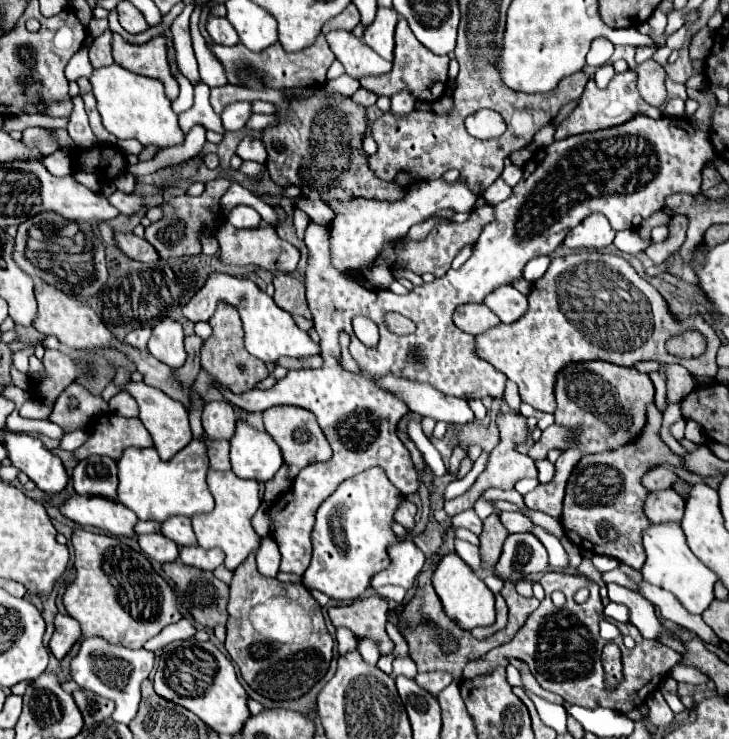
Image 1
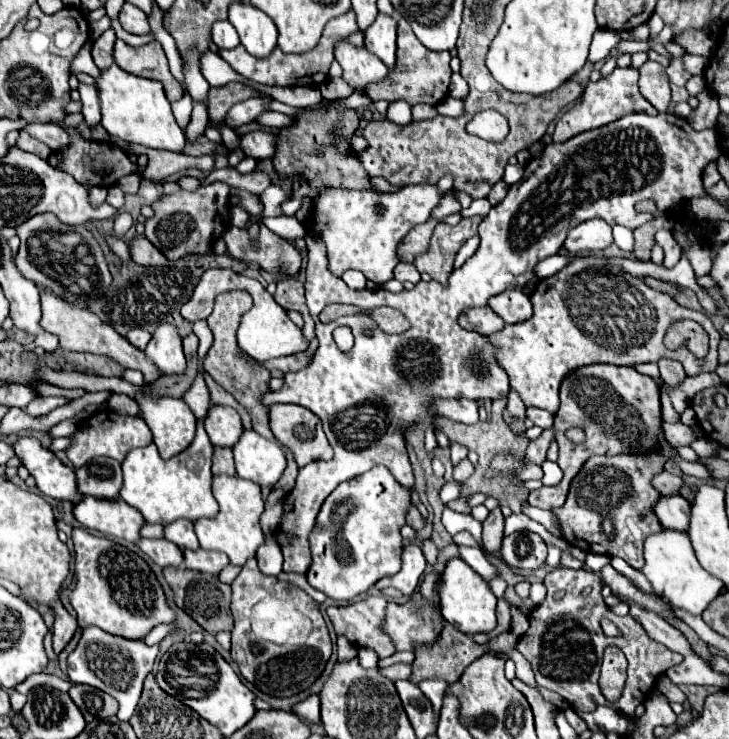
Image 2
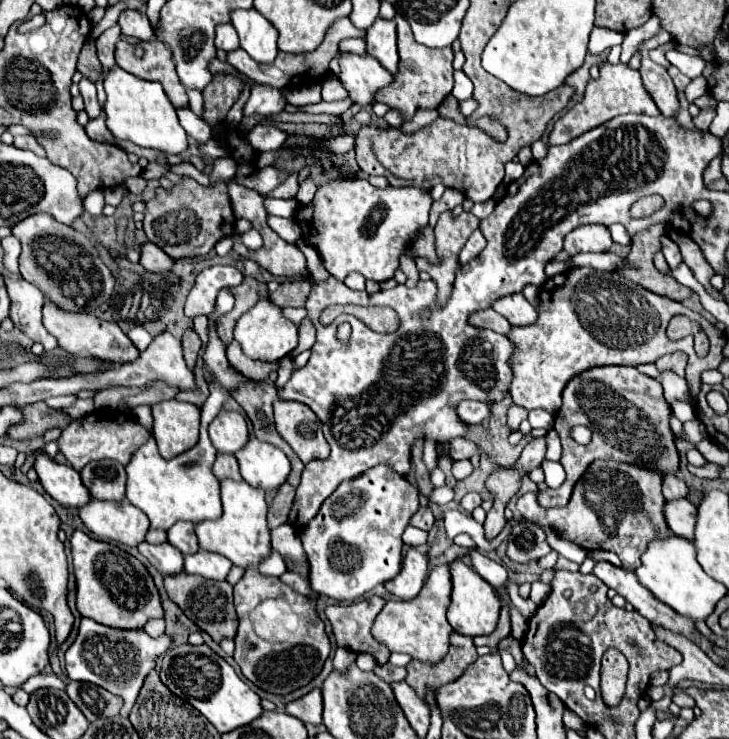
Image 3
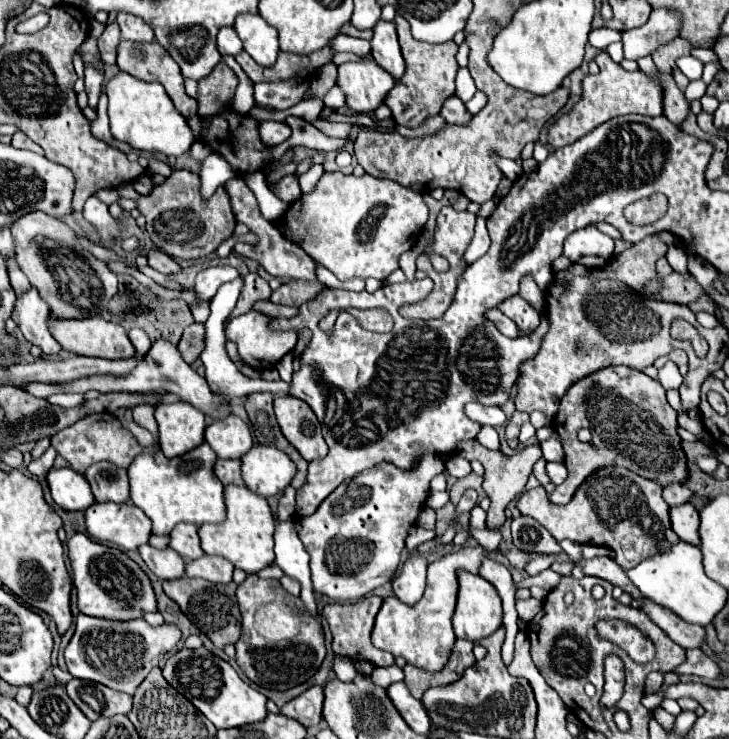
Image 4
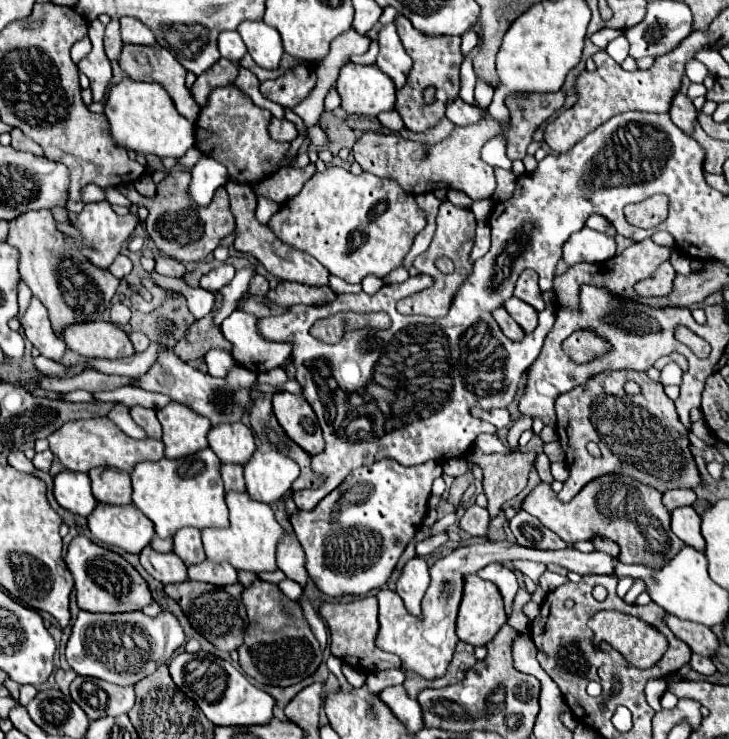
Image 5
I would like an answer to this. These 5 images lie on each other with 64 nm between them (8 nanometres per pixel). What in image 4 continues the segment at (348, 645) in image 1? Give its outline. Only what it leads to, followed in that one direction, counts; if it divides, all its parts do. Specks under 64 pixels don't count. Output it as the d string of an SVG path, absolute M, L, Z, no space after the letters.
M336 656L336 660L334 660L334 672L336 672L338 680L342 680L342 682L352 682L354 676L358 674L354 662L350 658L344 658L344 656Z

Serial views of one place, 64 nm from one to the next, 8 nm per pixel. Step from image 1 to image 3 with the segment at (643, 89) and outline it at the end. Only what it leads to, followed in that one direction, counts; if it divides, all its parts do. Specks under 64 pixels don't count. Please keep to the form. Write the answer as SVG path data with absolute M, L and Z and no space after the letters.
M646 54L642 56L642 66L640 66L640 74L642 74L642 82L644 86L650 90L656 106L660 108L660 112L668 118L674 118L680 110L680 102L678 102L678 92L676 86L670 78L670 74L666 72L664 66L658 66L656 62L652 62Z

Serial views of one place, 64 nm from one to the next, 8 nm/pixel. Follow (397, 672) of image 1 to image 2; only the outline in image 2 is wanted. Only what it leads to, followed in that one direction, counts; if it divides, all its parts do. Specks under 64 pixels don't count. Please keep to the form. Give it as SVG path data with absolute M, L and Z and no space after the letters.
M394 664L394 666L388 666L388 668L380 668L380 672L388 678L388 680L408 680L410 678L410 664Z

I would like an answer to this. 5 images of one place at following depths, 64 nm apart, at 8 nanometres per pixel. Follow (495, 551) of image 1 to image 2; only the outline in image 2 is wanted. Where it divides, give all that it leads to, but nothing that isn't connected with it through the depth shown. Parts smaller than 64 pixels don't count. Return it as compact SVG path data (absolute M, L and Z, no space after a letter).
M494 508L488 518L484 520L484 534L482 534L482 544L484 550L496 554L496 550L500 548L502 542L502 530L504 530L504 518L502 518L502 510Z

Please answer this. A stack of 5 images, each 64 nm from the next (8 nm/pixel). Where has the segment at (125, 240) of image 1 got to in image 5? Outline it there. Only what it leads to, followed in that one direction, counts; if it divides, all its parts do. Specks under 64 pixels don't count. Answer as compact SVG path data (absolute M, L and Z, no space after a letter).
M158 256L156 258L156 272L162 276L170 276L170 278L182 278L186 274L186 266L178 260L168 258L168 256Z

